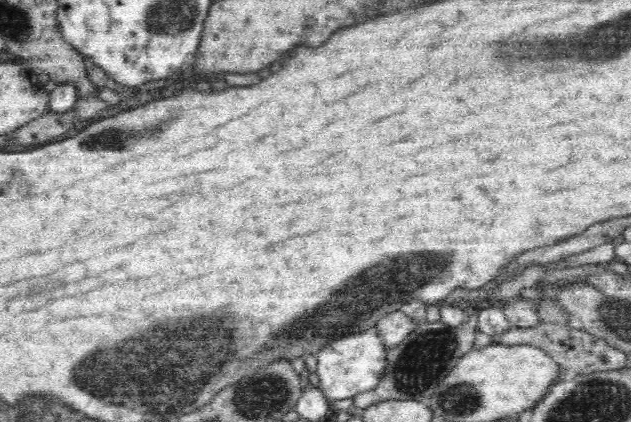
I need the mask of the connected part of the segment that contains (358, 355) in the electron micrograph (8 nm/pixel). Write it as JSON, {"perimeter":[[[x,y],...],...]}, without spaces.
{"perimeter":[[[375,326],[355,334],[345,334],[344,337],[327,343],[316,354],[318,360],[316,375],[319,378],[320,389],[331,402],[353,399],[357,394],[375,388],[383,378],[387,367],[388,348],[380,336],[380,330],[375,329]]]}

